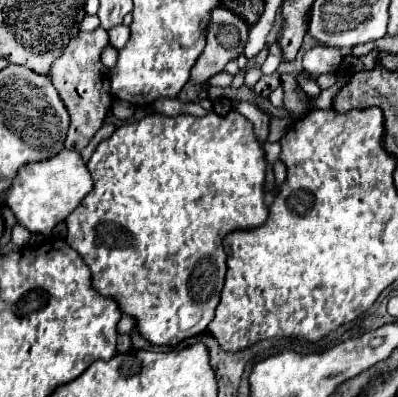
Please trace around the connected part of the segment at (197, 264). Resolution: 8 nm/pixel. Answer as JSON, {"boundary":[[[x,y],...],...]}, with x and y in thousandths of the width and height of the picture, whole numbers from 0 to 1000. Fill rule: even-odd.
{"boundary":[[[578,280],[573,290],[553,295],[543,285],[523,285],[508,295],[487,290],[447,290],[447,295],[422,295],[422,290],[372,290],[352,305],[322,310],[296,320],[281,345],[261,350],[231,385],[231,395],[216,406],[221,431],[236,446],[236,481],[226,481],[201,521],[191,521],[171,547],[171,592],[166,607],[181,627],[201,637],[211,662],[221,668],[231,688],[231,723],[261,743],[281,748],[302,783],[327,793],[342,809],[347,839],[387,864],[387,869],[447,869],[452,859],[487,849],[497,839],[513,839],[523,814],[538,804],[538,778],[553,763],[553,733],[563,718],[563,693],[568,693],[568,637],[558,627],[558,602],[598,577],[638,577],[658,567],[673,547],[673,521],[663,516],[663,426],[668,426],[668,395],[658,365],[643,355],[638,320],[633,310],[608,295],[598,280]]]}

